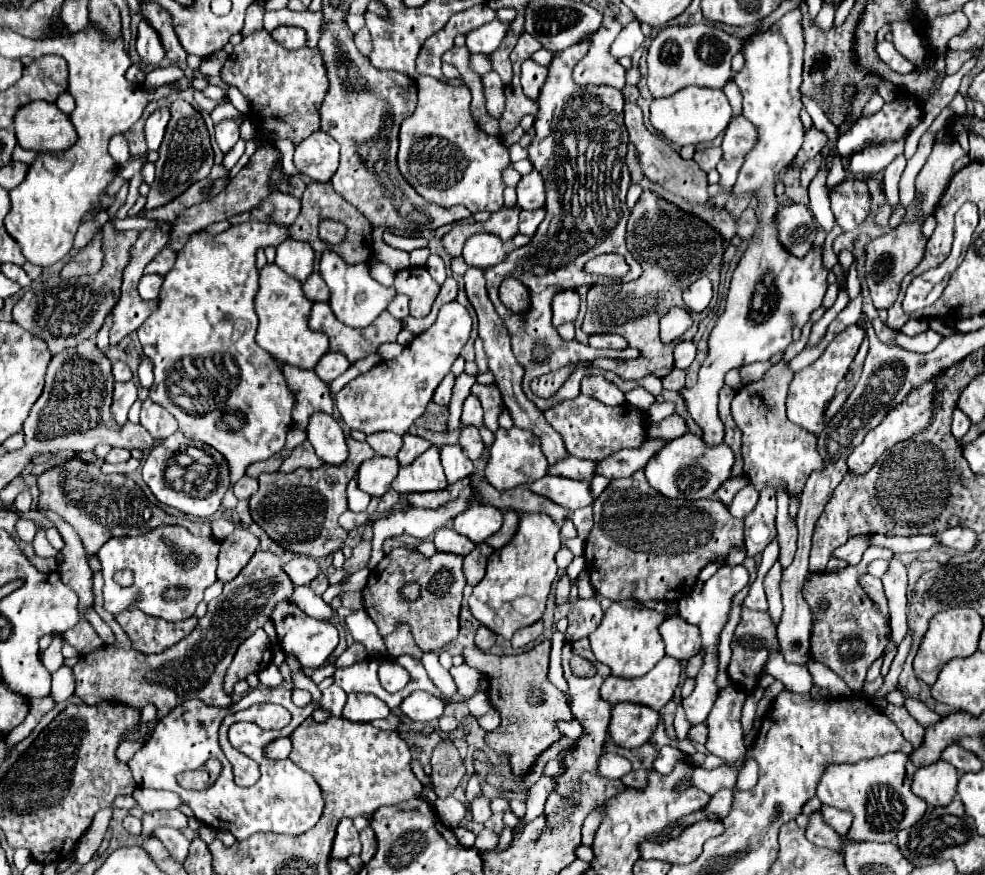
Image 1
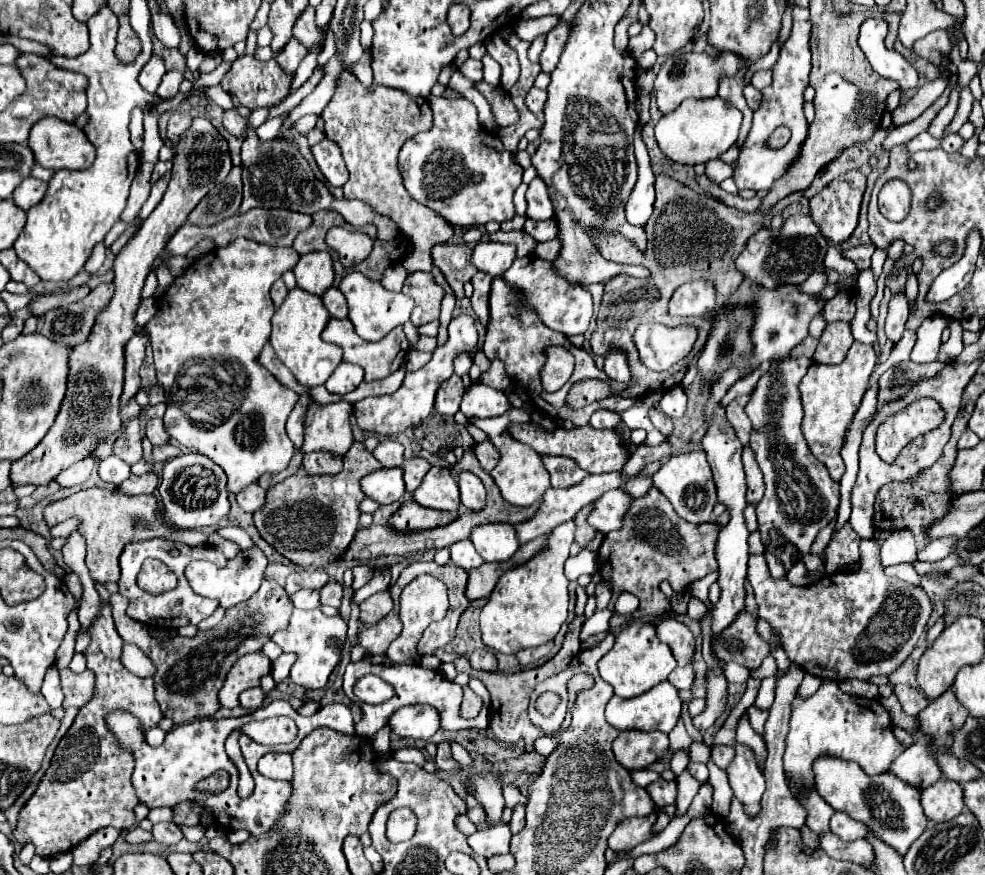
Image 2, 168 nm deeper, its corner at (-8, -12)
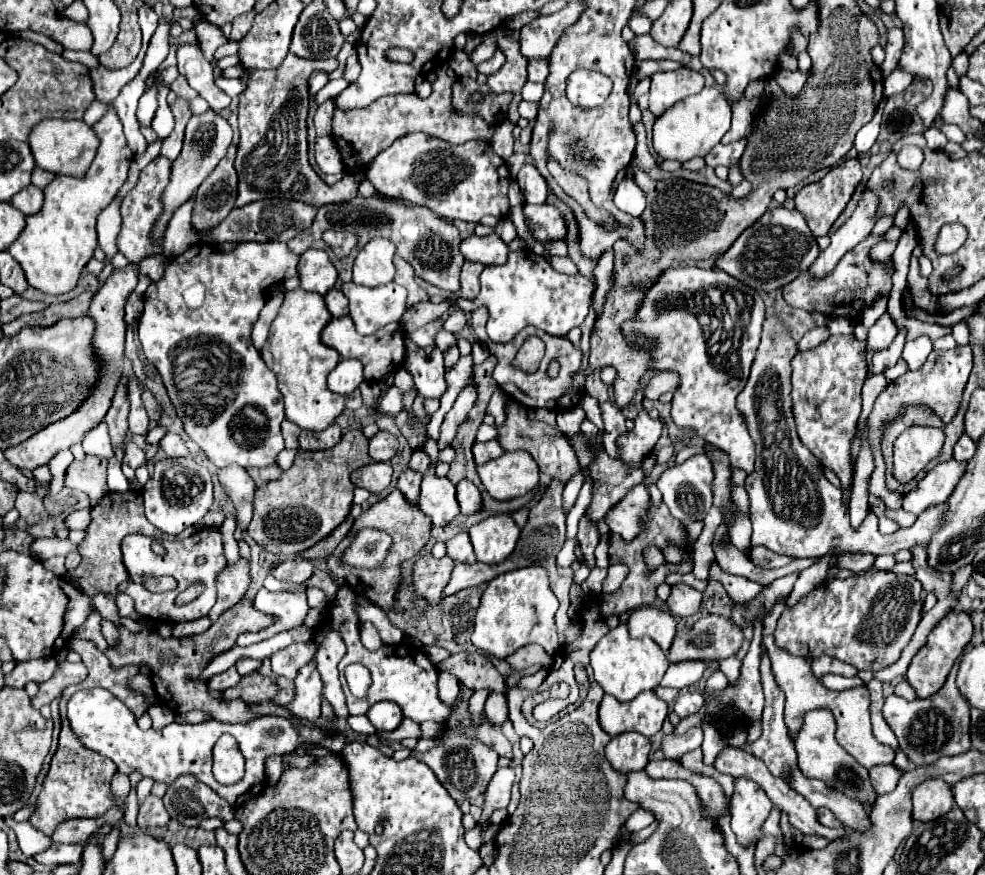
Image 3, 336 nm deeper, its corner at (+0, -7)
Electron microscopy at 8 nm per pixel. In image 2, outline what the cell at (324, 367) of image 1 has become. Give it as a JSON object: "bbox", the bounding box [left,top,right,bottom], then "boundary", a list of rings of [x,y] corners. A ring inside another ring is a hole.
{"bbox":[326,363,364,395],"boundary":[[[340,363],[340,365],[336,367],[336,371],[328,377],[326,389],[328,389],[330,393],[344,395],[344,393],[354,391],[354,389],[362,383],[362,377],[364,377],[362,367],[350,365],[350,363]]]}

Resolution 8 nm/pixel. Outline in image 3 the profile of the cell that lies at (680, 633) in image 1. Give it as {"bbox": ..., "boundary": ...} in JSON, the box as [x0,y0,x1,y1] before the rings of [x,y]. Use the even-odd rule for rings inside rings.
{"bbox":[626,606,676,652],"boundary":[[[640,606],[638,610],[632,610],[626,620],[626,626],[632,638],[650,636],[664,652],[670,650],[672,640],[676,636],[674,616],[656,606]]]}

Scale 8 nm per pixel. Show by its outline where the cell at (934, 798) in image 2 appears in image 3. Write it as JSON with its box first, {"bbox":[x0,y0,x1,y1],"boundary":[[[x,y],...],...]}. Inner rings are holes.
{"bbox":[912,778,954,822],"boundary":[[[942,778],[926,780],[920,786],[916,786],[912,794],[912,818],[920,822],[928,822],[934,818],[940,818],[954,806],[952,798],[952,786],[942,782]]]}

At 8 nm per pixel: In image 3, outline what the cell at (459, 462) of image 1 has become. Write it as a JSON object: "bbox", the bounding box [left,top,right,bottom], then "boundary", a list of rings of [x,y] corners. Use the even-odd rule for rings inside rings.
{"bbox":[456,480,482,516],"boundary":[[[462,480],[456,484],[456,496],[460,502],[460,510],[462,514],[470,516],[482,510],[482,496],[480,490],[470,482],[470,480]]]}

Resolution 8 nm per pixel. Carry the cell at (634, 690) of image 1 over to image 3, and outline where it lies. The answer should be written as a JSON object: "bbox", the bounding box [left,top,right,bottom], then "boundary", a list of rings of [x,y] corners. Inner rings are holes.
{"bbox":[598,692,668,738],"boundary":[[[644,692],[630,702],[618,702],[614,696],[606,694],[598,710],[600,726],[612,738],[624,732],[638,732],[650,738],[652,734],[660,732],[666,714],[668,704],[654,692]]]}

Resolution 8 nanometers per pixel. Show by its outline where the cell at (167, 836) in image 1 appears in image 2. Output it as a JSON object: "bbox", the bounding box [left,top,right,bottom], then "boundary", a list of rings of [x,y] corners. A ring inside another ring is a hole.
{"bbox":[152,823,182,847],"boundary":[[[156,823],[152,829],[152,835],[154,835],[154,841],[168,847],[176,845],[182,839],[182,831],[174,823]]]}

